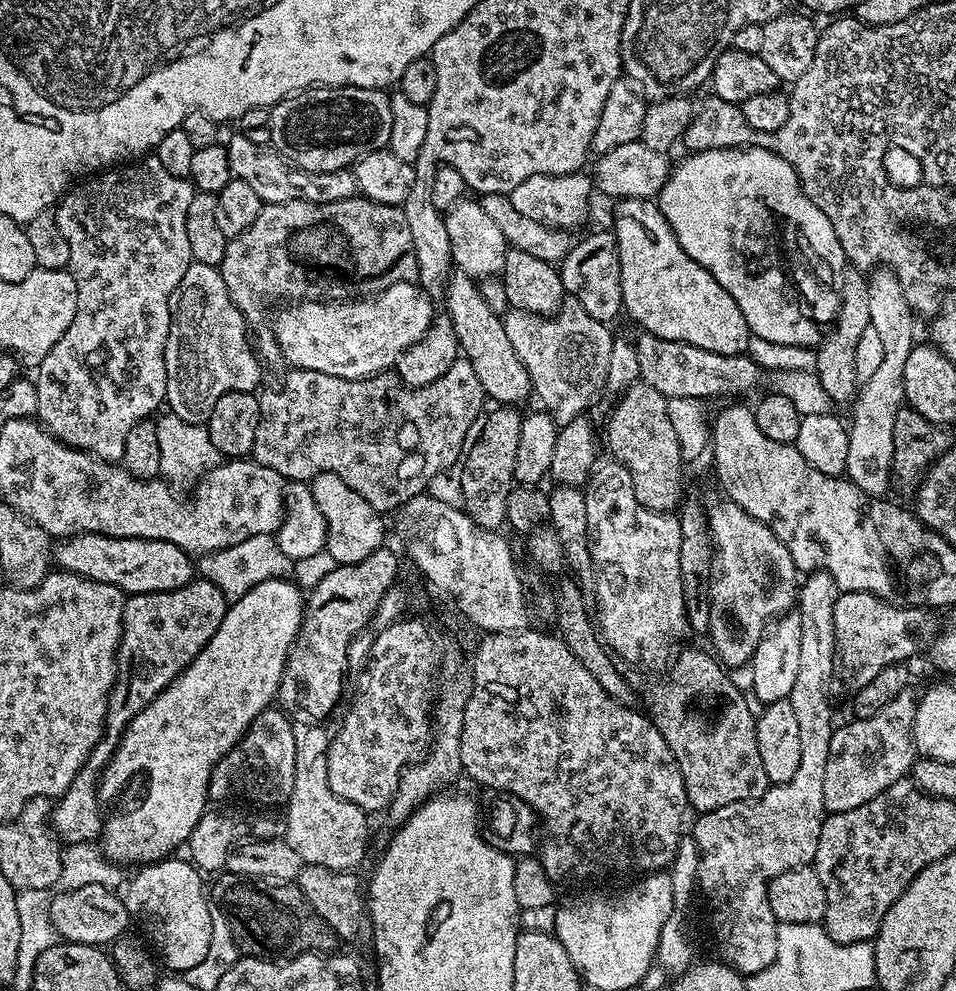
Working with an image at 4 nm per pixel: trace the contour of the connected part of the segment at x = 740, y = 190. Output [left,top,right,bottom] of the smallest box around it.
[658,148,846,349]

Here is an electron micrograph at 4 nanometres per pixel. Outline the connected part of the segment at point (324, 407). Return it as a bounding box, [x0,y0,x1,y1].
[251,358,486,514]

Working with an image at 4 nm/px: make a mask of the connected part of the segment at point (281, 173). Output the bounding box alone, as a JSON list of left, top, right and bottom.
[226,134,357,204]

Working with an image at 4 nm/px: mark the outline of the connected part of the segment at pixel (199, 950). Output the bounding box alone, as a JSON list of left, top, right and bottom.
[126,858,213,974]

